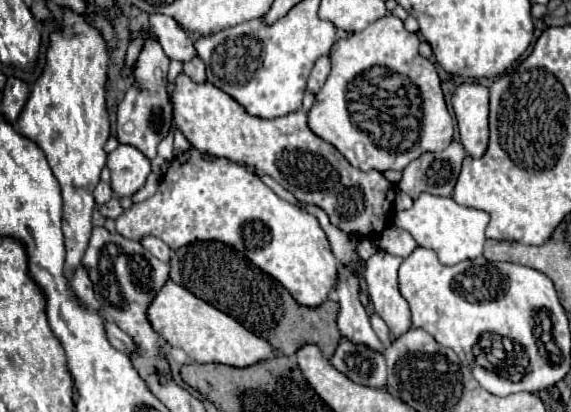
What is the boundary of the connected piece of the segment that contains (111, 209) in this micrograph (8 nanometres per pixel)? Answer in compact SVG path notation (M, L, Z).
M112 197L106 205L102 205L100 207L100 213L104 215L104 217L110 217L110 219L116 219L120 213L122 213L122 207L120 207L120 201L118 201L118 197Z

